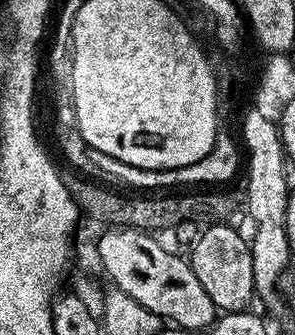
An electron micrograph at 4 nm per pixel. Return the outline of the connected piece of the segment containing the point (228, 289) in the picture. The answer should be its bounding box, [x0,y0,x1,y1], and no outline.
[190,221,256,313]

